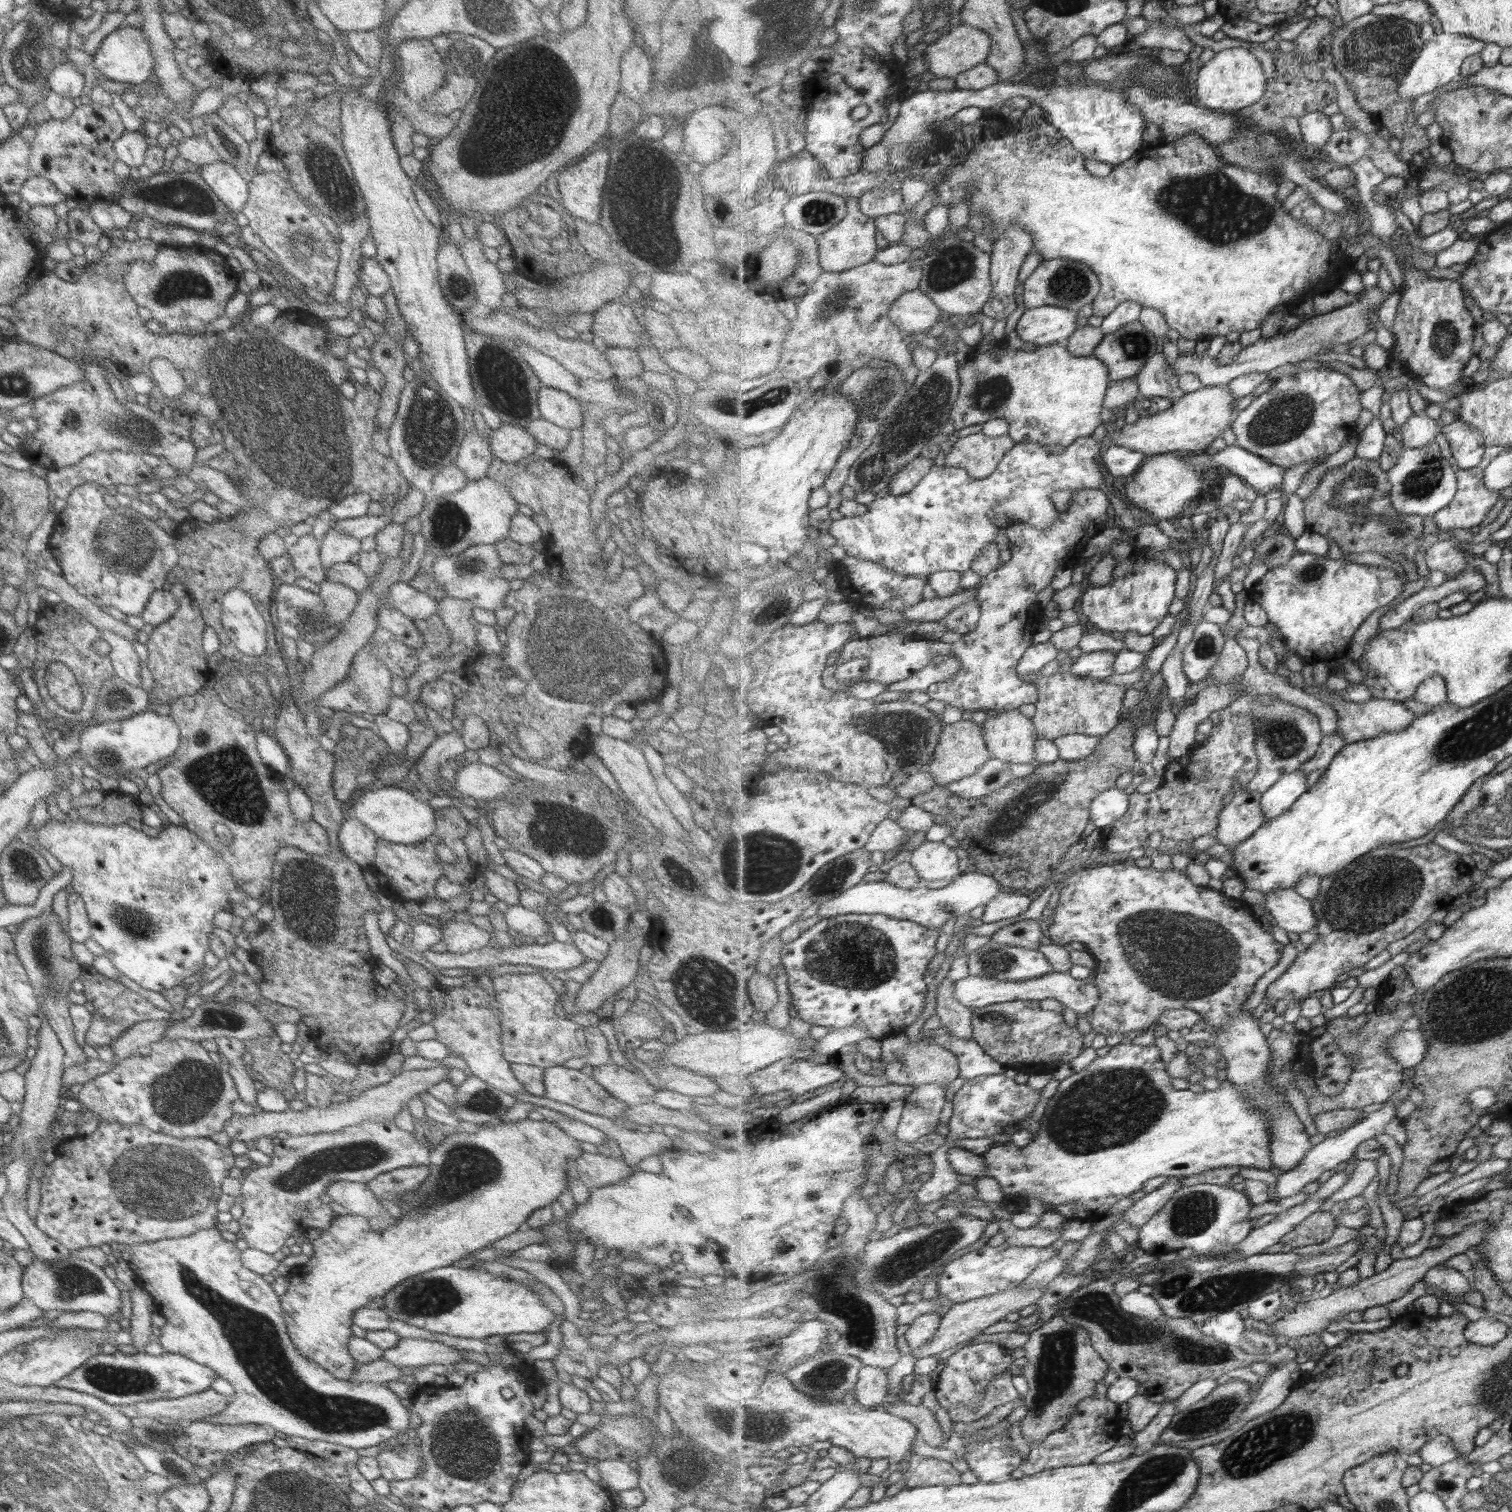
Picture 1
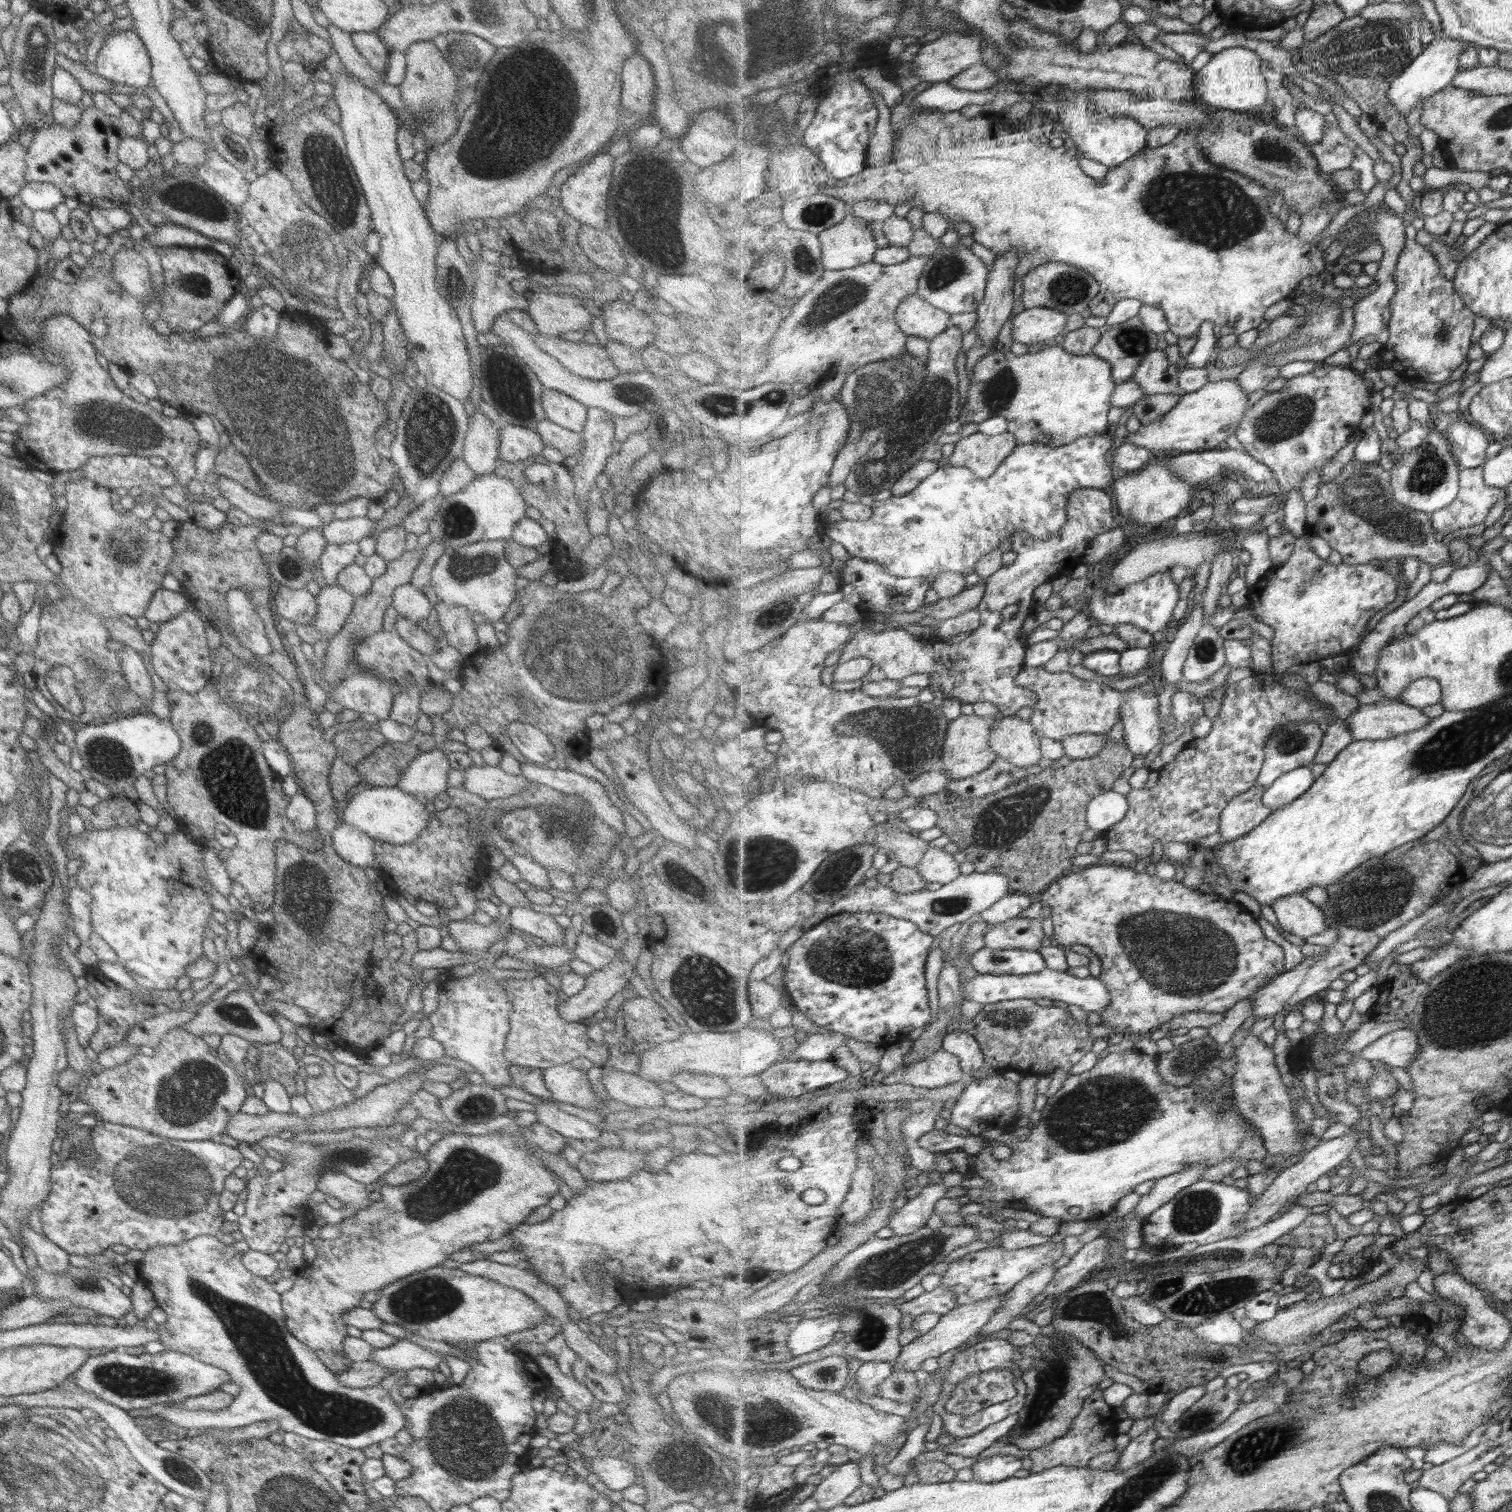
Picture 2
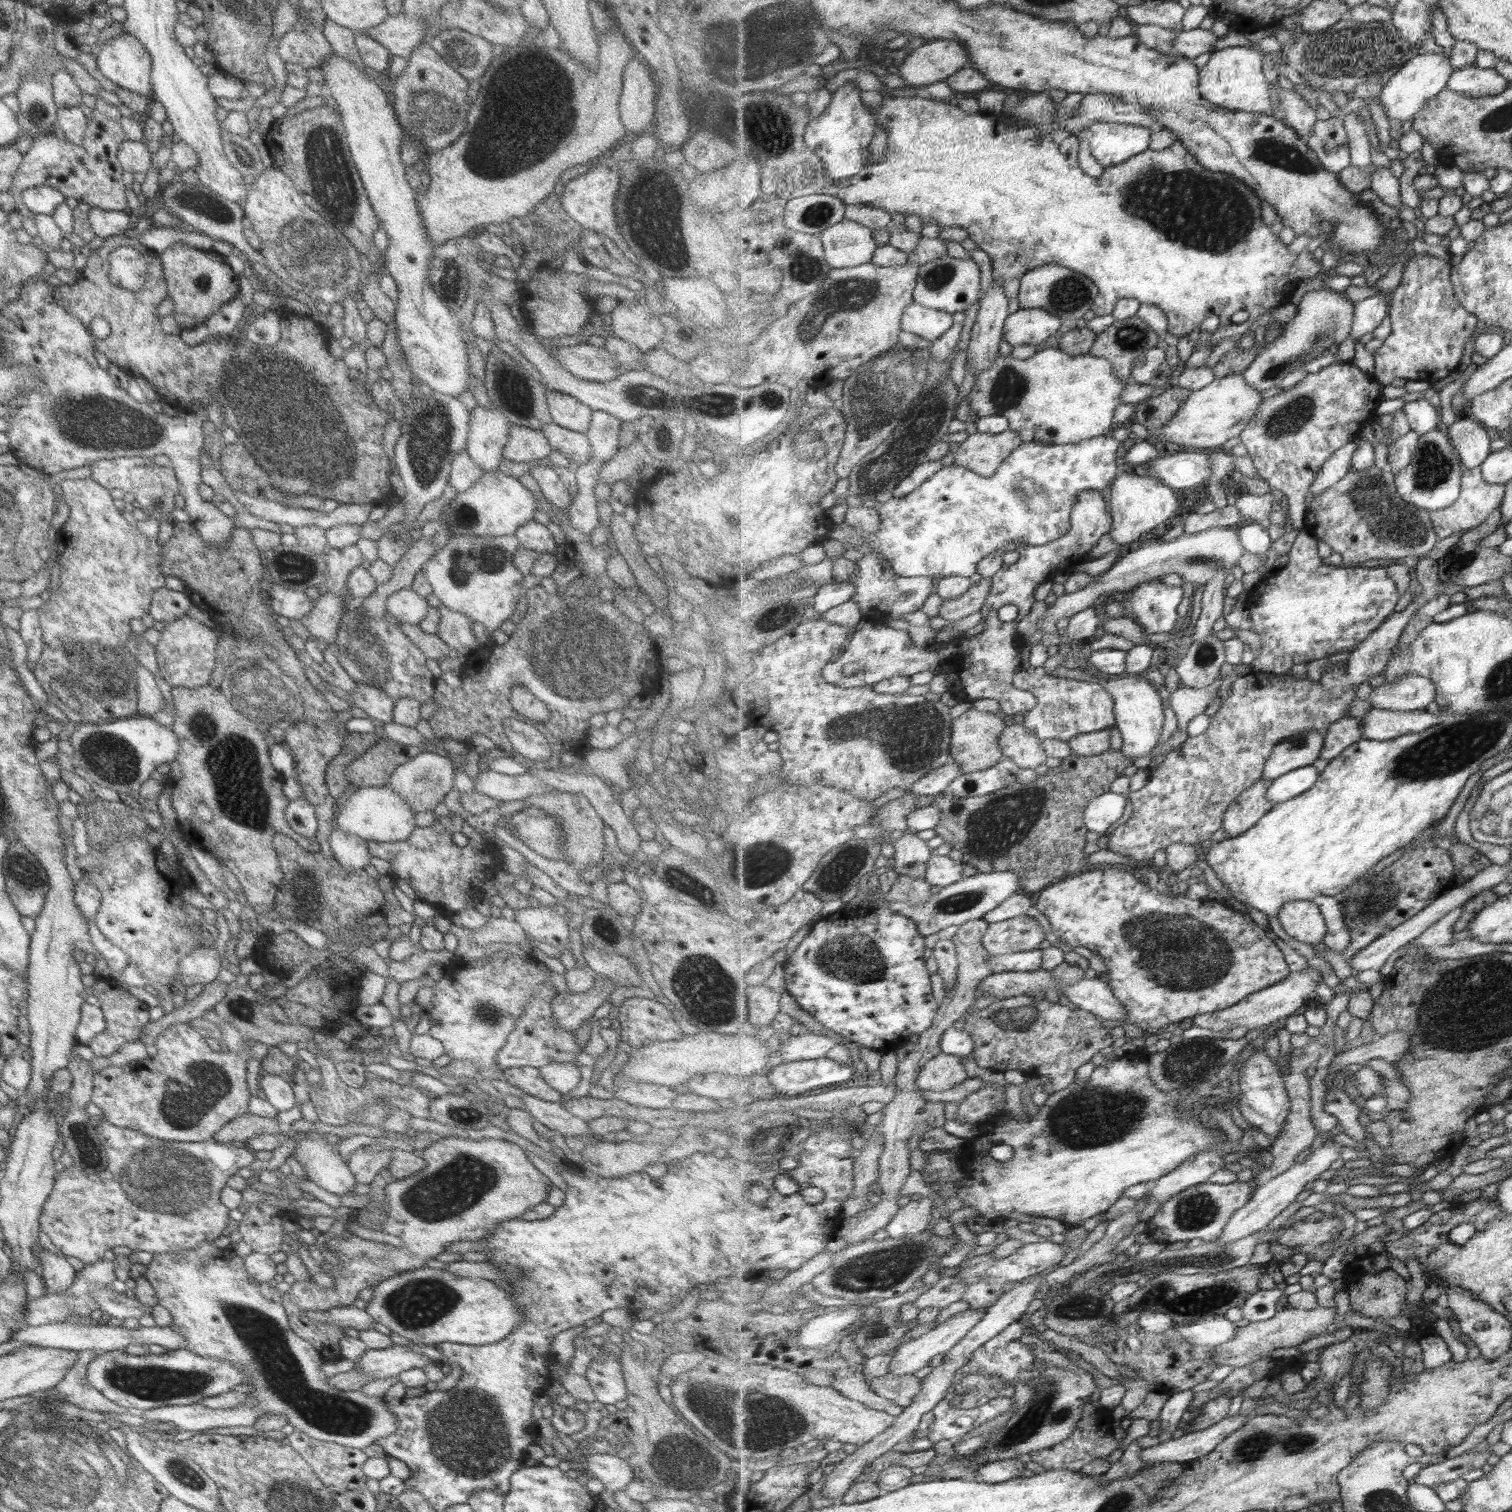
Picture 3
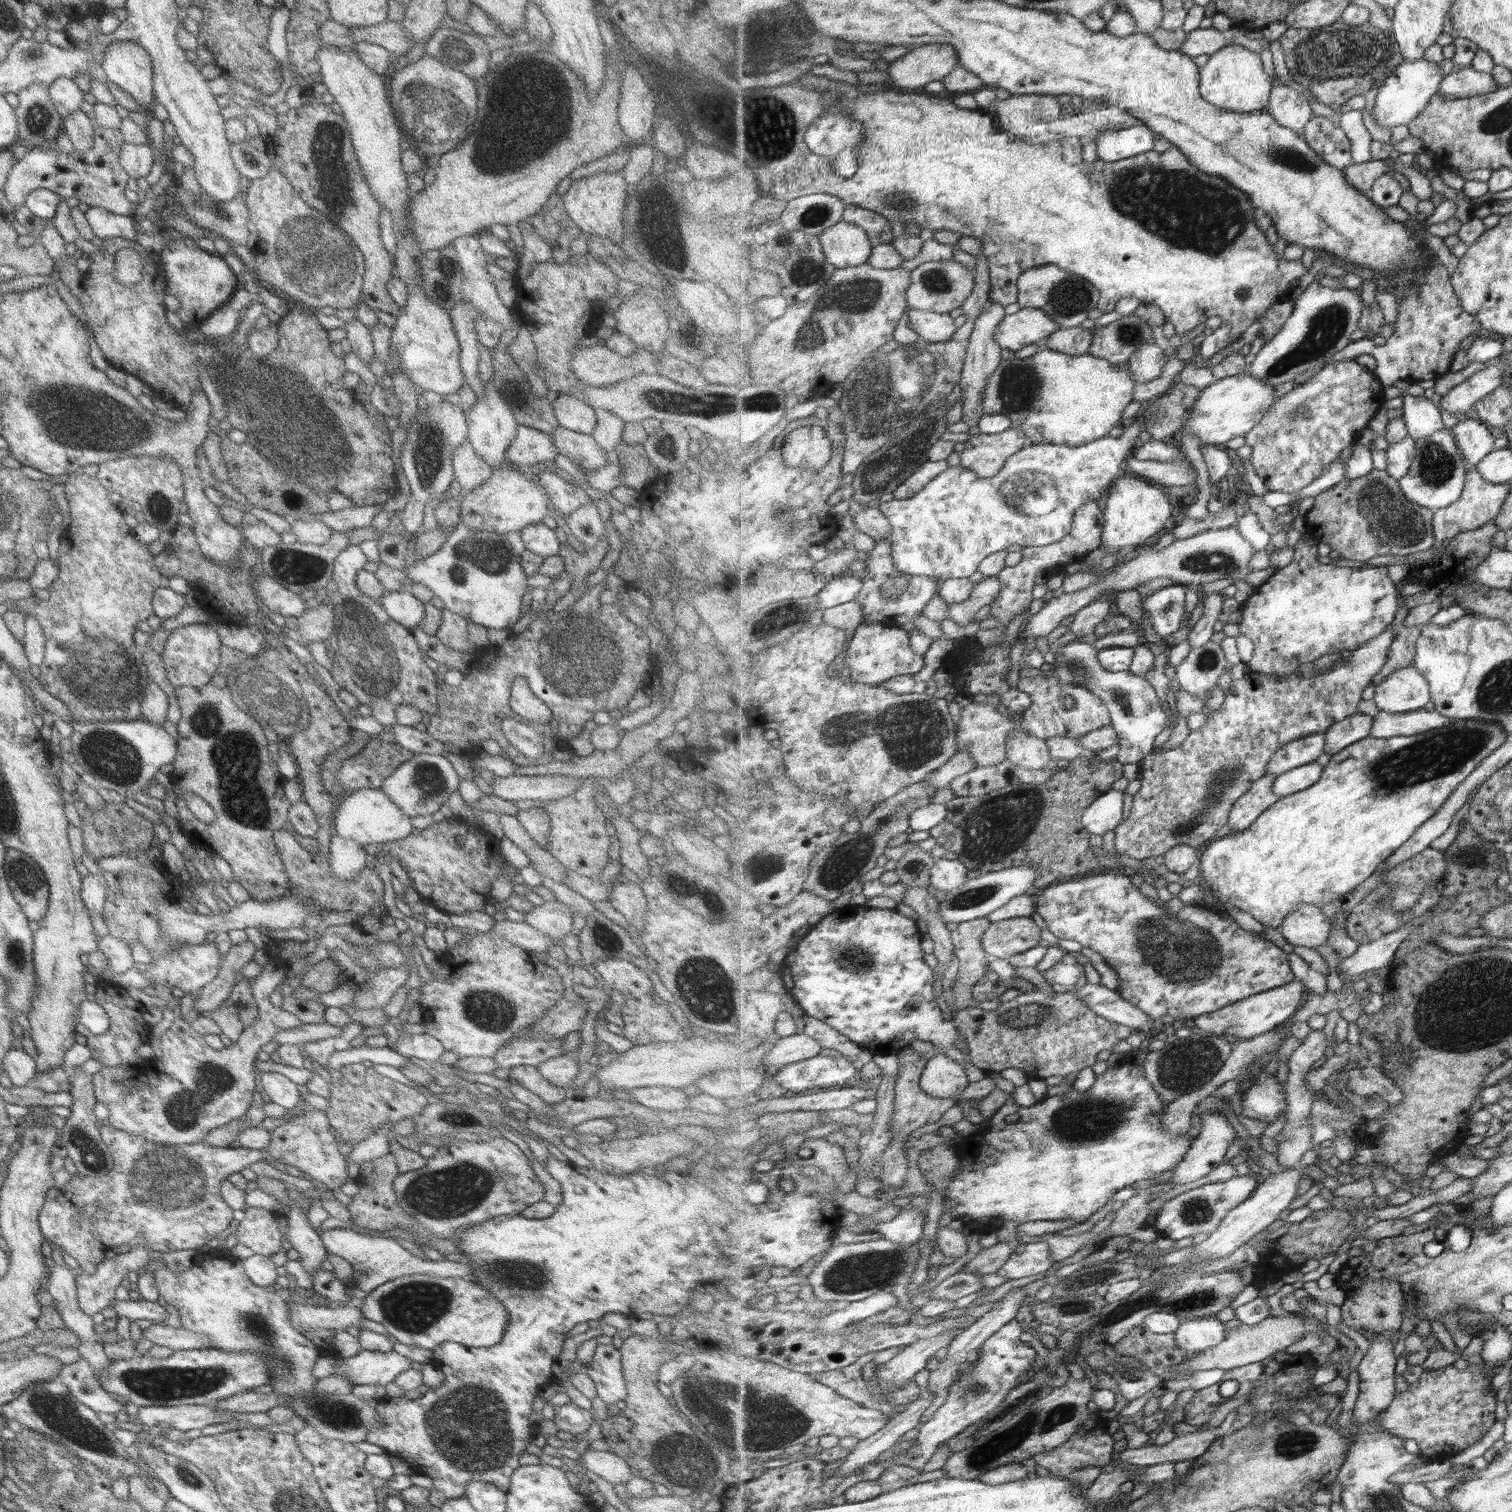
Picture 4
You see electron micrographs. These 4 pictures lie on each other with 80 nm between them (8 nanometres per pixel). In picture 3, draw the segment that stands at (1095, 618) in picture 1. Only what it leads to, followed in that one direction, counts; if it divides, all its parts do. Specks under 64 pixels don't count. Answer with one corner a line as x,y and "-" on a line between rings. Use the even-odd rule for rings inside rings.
1154,578
1149,582
1142,582
1137,586
1132,591
1131,598
1123,605
1109,596
1104,597
1101,605
1103,605
1103,610
1109,616
1112,616
1113,619
1131,617
1129,616
1129,612
1132,612
1147,632
1159,634
1173,632
1179,626
1177,623
1179,622
1177,608
1181,606
1181,602
1183,602
1183,598
1185,597
1181,586
1167,586
1161,583
1160,578

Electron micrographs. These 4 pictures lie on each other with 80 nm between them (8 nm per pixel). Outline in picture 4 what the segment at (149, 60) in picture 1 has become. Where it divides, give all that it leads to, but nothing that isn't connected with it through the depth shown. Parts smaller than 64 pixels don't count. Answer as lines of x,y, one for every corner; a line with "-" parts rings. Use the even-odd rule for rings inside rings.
130,41
113,42
106,46
100,67
109,82
117,85
123,92
133,97
134,102
138,104
138,108
141,108
139,114
142,114
146,119
150,118
151,108
154,104
152,98
152,66
145,50

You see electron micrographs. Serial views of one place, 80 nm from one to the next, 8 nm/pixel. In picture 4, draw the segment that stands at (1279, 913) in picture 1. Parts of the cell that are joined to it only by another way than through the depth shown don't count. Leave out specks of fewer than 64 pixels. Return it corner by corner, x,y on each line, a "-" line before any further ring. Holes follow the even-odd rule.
1301,905
1285,918
1279,931
1292,946
1314,948
1325,946
1332,934
1331,920
1325,916
1321,907

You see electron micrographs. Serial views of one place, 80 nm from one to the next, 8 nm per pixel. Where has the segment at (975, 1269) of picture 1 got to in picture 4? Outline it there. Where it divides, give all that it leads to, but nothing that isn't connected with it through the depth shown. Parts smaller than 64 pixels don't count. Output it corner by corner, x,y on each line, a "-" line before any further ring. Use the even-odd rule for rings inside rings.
1047,1240
1035,1243
1021,1243
1011,1255
1011,1258
996,1272
997,1275
1015,1280
1037,1276
1047,1272
1053,1266
1050,1246

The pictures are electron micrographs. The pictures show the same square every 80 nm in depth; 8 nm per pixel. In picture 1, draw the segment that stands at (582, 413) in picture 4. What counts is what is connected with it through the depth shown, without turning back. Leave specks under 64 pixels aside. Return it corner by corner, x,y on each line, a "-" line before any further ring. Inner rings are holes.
540,387
536,406
542,420
561,429
579,429
582,424
581,408
571,396
557,390

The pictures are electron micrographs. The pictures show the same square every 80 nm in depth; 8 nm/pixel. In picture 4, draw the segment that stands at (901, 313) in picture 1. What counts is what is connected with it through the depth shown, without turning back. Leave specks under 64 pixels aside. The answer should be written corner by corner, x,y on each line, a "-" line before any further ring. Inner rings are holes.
908,309
910,327
913,327
927,342
945,342
959,331
955,318
950,313
933,310

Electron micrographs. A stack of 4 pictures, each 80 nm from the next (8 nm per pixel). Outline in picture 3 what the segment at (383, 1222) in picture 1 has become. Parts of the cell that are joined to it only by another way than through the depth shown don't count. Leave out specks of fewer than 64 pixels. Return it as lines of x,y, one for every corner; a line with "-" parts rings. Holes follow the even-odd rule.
315,1131
304,1132
303,1138
299,1142
295,1142
291,1158
296,1160
304,1170
306,1178
313,1184
323,1188
335,1196
352,1195
350,1188
356,1184
353,1175
349,1172
346,1162
338,1154
337,1148
327,1143
325,1139

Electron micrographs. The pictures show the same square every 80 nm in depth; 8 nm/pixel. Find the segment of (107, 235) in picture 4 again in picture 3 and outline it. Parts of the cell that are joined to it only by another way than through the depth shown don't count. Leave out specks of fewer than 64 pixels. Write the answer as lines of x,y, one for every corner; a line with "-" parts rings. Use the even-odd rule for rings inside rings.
91,207
86,212
88,225
93,234
106,239
115,235
123,235
125,230
133,227
134,217
129,212
115,210
103,210

